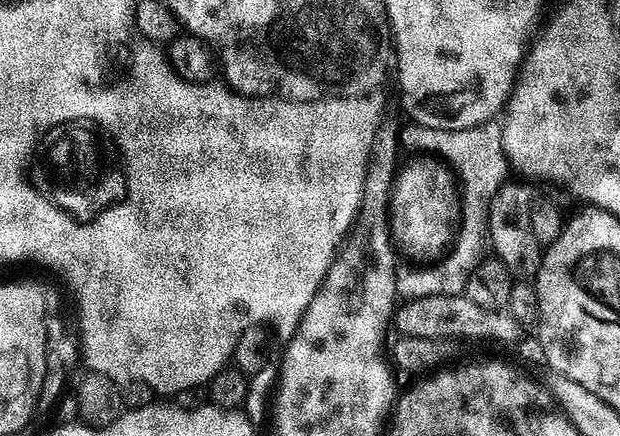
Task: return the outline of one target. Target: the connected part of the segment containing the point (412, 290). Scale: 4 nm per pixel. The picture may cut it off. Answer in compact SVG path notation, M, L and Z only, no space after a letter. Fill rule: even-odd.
M497 119L485 120L482 124L468 126L462 130L440 130L425 128L423 124L407 123L400 132L400 144L406 148L424 148L437 154L443 161L456 170L460 181L460 203L462 214L457 237L445 258L433 266L410 266L410 269L399 267L398 294L399 297L428 298L434 295L461 296L465 293L470 276L484 259L488 248L488 221L490 219L490 200L507 183L508 165L504 146L502 145L502 126ZM434 152L439 152L434 153ZM418 268L424 268L422 270Z

